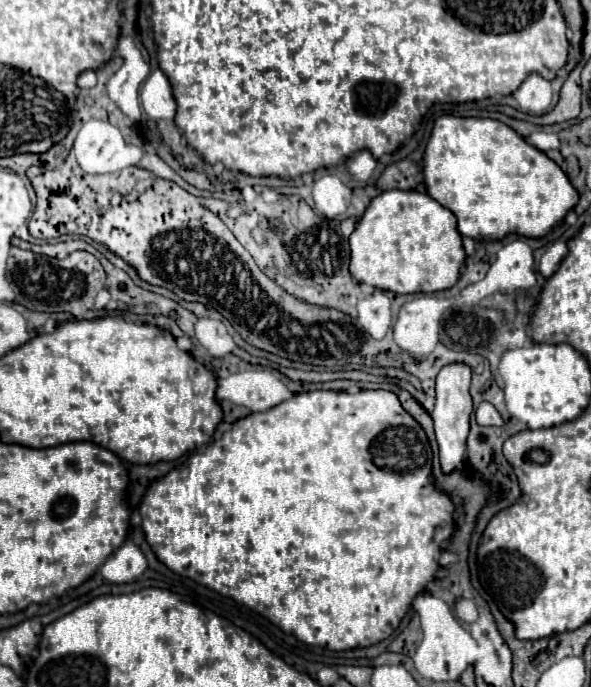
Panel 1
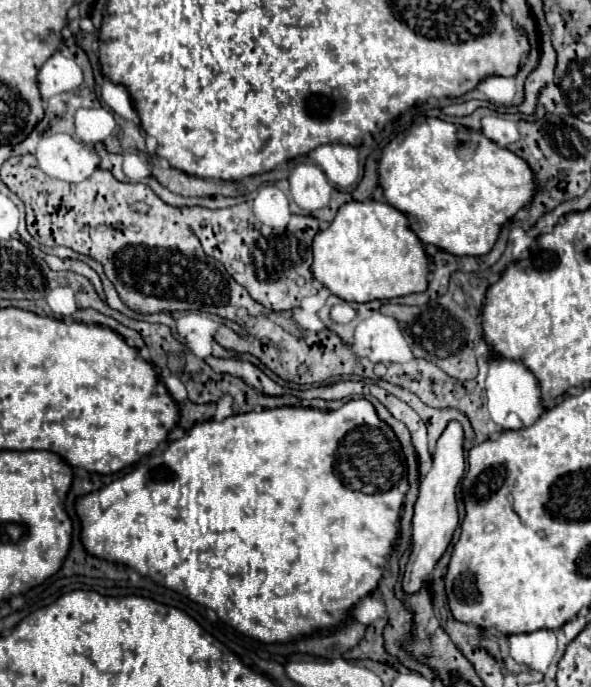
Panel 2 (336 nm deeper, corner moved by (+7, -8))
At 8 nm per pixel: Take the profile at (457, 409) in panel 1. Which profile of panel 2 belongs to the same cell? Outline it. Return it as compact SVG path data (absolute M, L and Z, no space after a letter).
M451 422L441 438L437 440L437 448L433 454L433 466L425 480L421 482L419 498L415 502L415 514L413 514L413 538L411 538L411 554L405 566L403 574L403 590L407 594L415 594L421 590L421 586L427 582L429 574L433 572L435 564L447 550L453 532L459 522L457 504L455 504L455 488L457 482L463 478L465 472L465 458L463 458L463 430L459 422Z

